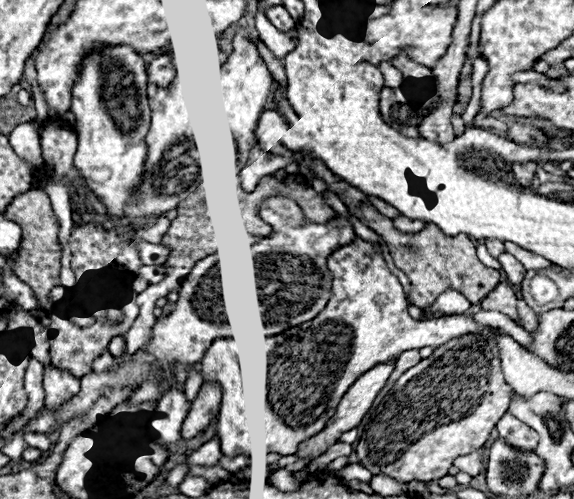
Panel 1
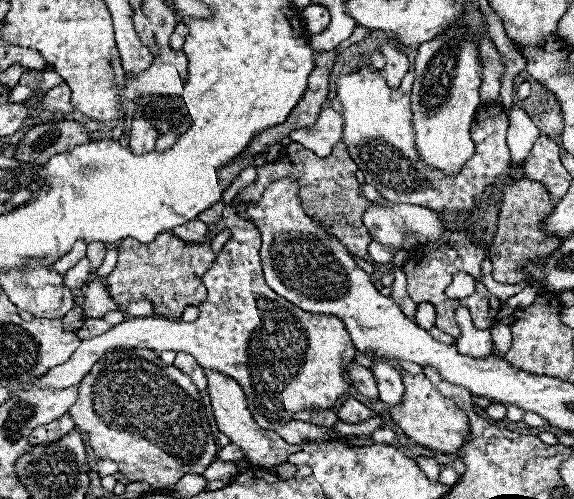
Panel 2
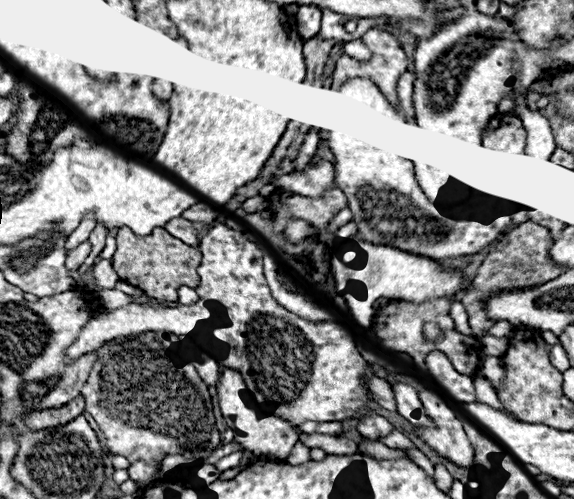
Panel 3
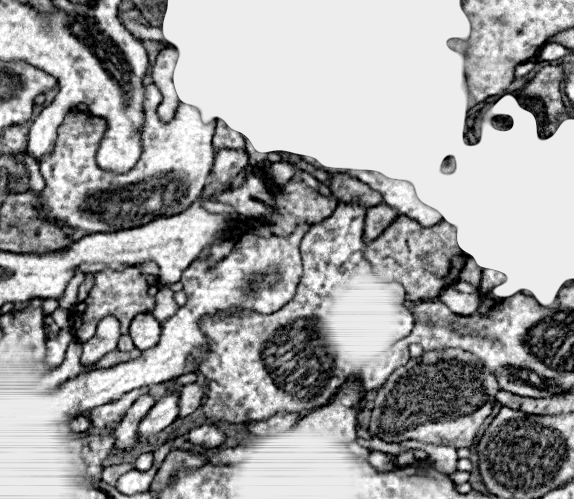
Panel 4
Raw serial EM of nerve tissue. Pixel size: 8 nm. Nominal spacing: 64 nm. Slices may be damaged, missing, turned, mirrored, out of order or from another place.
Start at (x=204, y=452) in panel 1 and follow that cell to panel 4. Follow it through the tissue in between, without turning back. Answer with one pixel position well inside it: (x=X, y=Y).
(x=204, y=437)

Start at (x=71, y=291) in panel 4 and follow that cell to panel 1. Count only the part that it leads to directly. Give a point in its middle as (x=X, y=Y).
(x=37, y=265)

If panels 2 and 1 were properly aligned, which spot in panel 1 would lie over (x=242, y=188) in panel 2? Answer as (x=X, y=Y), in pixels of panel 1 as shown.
(x=337, y=213)

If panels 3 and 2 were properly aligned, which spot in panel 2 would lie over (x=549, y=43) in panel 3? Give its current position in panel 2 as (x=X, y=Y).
(x=531, y=22)

